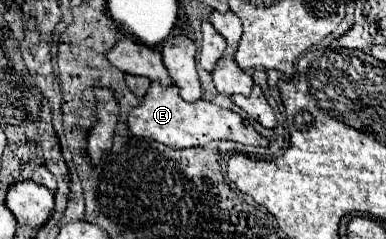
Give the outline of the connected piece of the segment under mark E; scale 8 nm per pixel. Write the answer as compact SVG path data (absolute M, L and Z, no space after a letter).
M151 83L143 101L129 111L127 125L135 137L147 137L147 139L165 143L175 149L205 145L215 139L229 139L229 141L239 141L239 143L247 143L247 145L263 143L263 137L239 113L217 107L215 103L209 103L203 99L199 99L195 103L185 103L179 97L179 89L175 85L169 85L163 89L159 83Z

